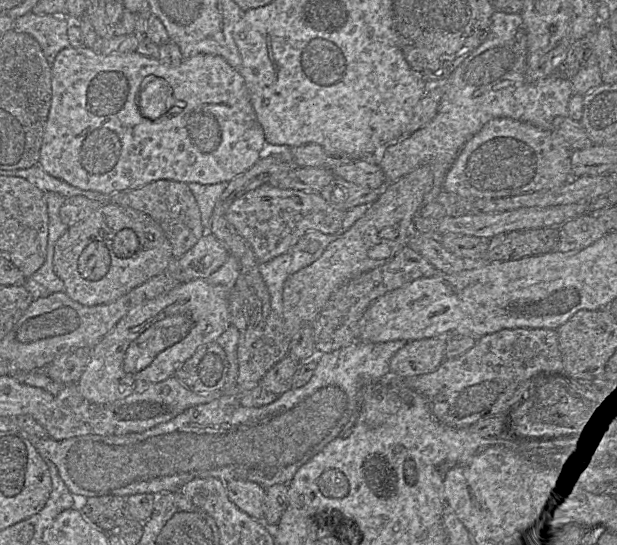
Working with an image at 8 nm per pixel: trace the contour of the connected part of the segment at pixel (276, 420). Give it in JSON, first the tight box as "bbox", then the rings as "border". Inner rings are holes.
{"bbox":[26,340,408,498],"border":[[[395,340],[388,342],[370,343],[354,342],[349,346],[338,349],[326,354],[317,354],[317,367],[310,381],[302,387],[292,388],[279,396],[271,404],[261,407],[244,407],[240,404],[239,397],[222,395],[220,398],[209,403],[200,404],[188,408],[175,418],[161,423],[149,430],[141,433],[129,433],[120,436],[101,436],[101,435],[84,435],[70,439],[57,441],[47,438],[26,435],[26,439],[35,447],[41,457],[48,458],[57,467],[59,476],[69,489],[72,495],[82,496],[85,498],[101,496],[119,496],[127,498],[135,494],[153,494],[161,495],[165,492],[179,491],[179,489],[195,478],[213,477],[227,483],[231,480],[251,481],[259,484],[264,489],[279,483],[290,483],[298,469],[308,462],[313,456],[319,453],[328,443],[340,435],[347,434],[353,426],[358,412],[361,407],[361,396],[366,388],[379,383],[386,375],[390,373],[390,359],[393,355],[408,342],[405,340]]]}

